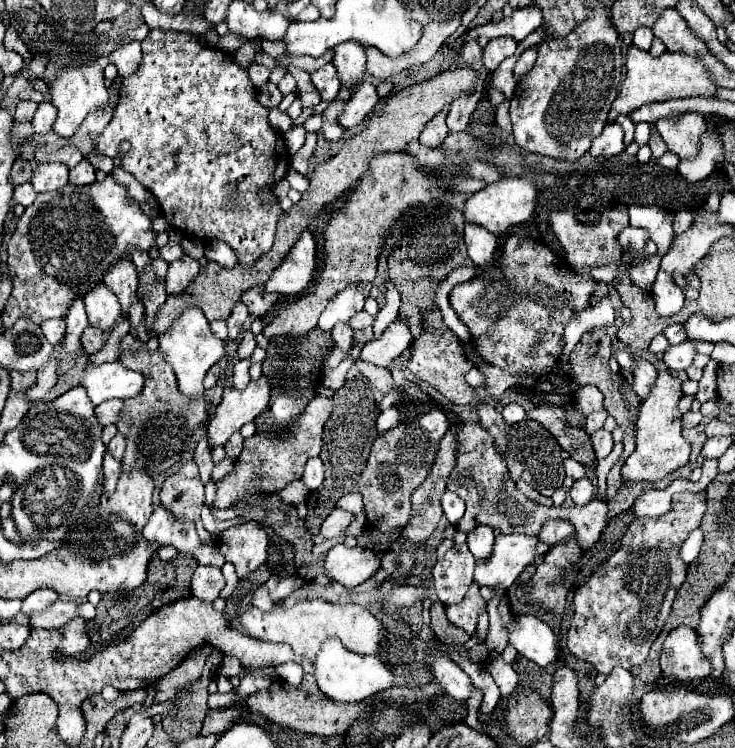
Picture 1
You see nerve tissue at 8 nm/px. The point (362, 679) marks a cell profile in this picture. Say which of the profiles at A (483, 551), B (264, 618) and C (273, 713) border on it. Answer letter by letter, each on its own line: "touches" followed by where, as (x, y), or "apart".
A: apart
B: touches (343, 645)
C: touches (343, 702)

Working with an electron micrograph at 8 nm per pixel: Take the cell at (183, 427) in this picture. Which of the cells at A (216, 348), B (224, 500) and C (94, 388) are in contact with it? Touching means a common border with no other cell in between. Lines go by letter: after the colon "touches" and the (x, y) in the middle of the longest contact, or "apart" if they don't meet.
A: touches (176, 377)
B: apart
C: touches (137, 371)

